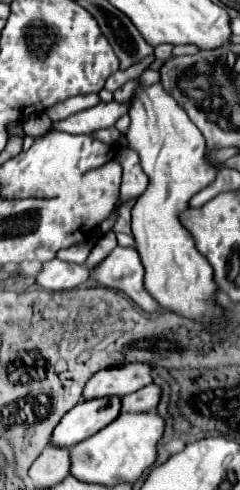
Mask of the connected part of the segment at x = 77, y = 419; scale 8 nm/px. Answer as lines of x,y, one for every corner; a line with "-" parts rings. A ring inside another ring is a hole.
93,398
77,404
53,432
55,446
75,446
77,442
97,434
121,414
121,398

